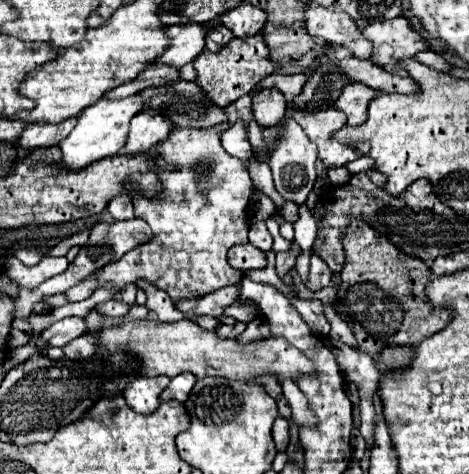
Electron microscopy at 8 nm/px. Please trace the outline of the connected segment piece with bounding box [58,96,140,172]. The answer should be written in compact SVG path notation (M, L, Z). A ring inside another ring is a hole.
M128 96L124 100L104 100L102 98L96 104L84 108L84 112L76 116L78 122L74 130L58 144L58 148L62 150L60 166L70 172L80 172L106 156L116 156L124 146L128 124L132 116L136 116L138 112L140 112L140 96Z

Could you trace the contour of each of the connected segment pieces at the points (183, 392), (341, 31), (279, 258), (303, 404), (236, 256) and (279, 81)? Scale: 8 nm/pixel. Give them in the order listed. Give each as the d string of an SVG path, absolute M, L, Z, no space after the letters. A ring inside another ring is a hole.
M182 372L182 374L174 376L170 380L168 388L160 394L160 402L164 402L164 400L180 400L180 402L184 402L188 398L188 392L192 390L194 382L196 382L196 378L192 374L188 374L188 372Z
M308 6L304 14L304 28L312 38L322 38L330 46L346 46L352 56L366 60L370 56L372 44L360 36L360 30L352 18L344 12L334 12L324 6Z
M292 244L292 250L290 250L290 252L280 252L280 254L276 254L276 272L278 272L278 276L288 274L288 270L294 266L298 254L300 254L298 244Z
M280 380L280 386L282 386L282 392L292 408L292 418L294 422L300 426L300 424L312 424L312 412L308 412L308 400L302 396L300 388L292 382L292 380Z
M238 244L228 250L228 262L238 270L250 270L250 268L266 268L266 256L260 248L252 244Z
M270 74L270 76L266 76L258 84L258 88L260 90L262 88L276 88L276 90L280 90L286 96L286 100L292 100L294 96L298 96L302 92L306 80L308 80L308 76L304 76L304 74L292 74L292 76L286 76L286 74Z

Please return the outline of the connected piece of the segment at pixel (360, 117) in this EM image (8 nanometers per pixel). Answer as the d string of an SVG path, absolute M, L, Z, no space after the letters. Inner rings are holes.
M348 84L342 88L338 100L334 102L334 108L342 110L346 114L346 118L348 118L346 124L350 124L350 126L364 124L368 100L372 98L372 94L376 94L376 90L372 90L364 84Z

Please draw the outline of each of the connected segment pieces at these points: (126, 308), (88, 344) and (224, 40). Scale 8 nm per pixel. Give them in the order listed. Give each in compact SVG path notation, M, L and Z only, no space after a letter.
M110 300L110 302L104 302L104 304L98 304L98 308L106 314L106 316L112 316L112 318L122 318L130 312L134 304L126 304L122 300Z
M82 334L80 338L74 338L70 344L64 346L64 354L70 360L90 360L96 352L96 342L92 340L92 336Z
M216 26L216 28L212 28L212 30L208 32L208 36L206 36L206 48L212 50L212 52L218 52L218 50L220 50L224 44L228 44L232 38L234 38L234 36L232 36L232 32L230 32L228 28Z

